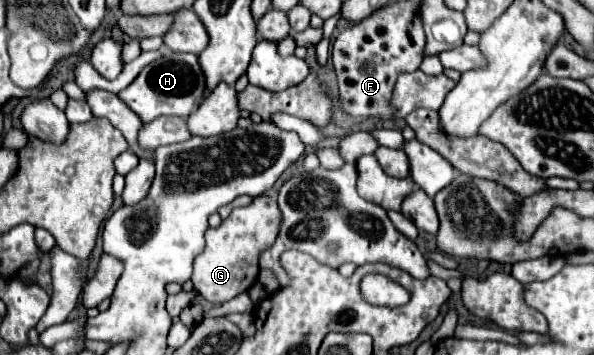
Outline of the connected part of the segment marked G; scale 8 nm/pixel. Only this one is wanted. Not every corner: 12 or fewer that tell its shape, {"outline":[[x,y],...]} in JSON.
{"outline":[[271,195],[233,209],[195,257],[199,295],[221,305],[257,281],[275,241]]}

